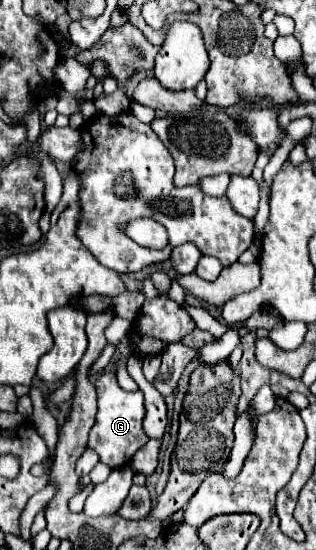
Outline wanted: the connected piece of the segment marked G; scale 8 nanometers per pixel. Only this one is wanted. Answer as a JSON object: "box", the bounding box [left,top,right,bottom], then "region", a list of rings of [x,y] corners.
{"box":[88,373,148,469],"region":[[[102,373],[96,379],[96,391],[98,391],[98,413],[96,413],[96,423],[90,429],[88,447],[94,449],[100,461],[110,469],[128,467],[134,453],[148,441],[148,435],[144,433],[144,427],[142,427],[142,421],[146,415],[144,395],[140,389],[132,393],[120,389],[114,373]]]}

